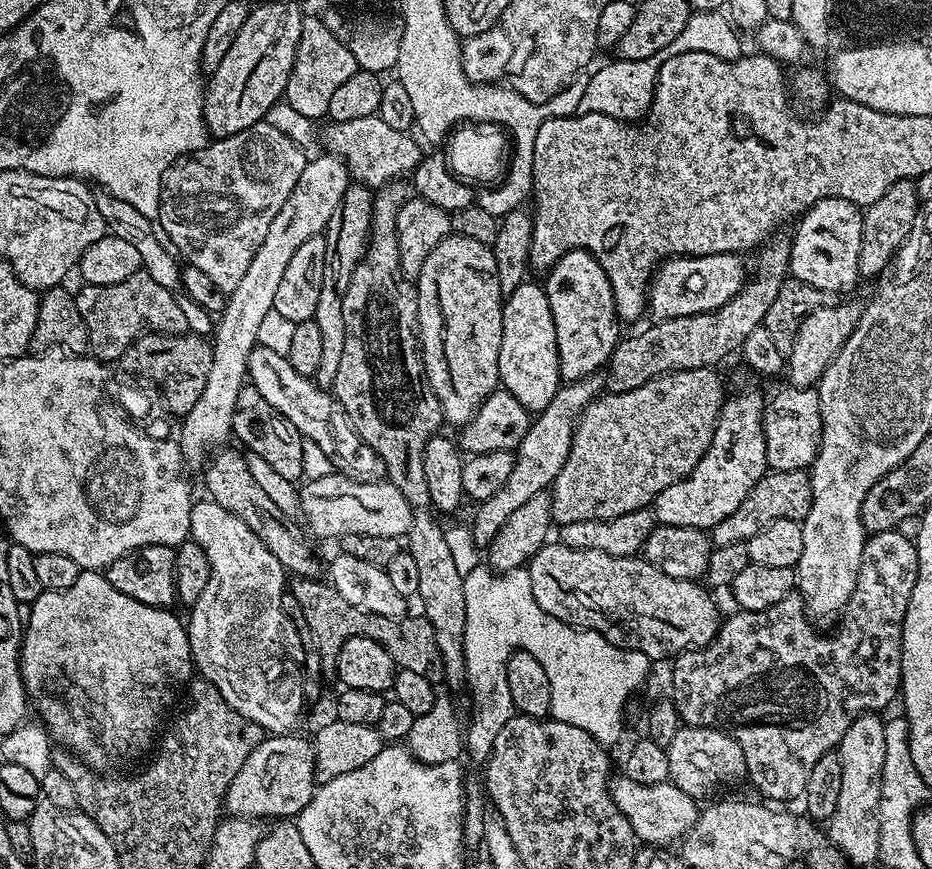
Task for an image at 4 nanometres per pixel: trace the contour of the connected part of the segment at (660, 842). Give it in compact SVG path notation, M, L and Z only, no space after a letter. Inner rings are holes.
M623 774L617 776L617 780L615 777L610 784L612 797L618 806L618 810L622 810L622 814L626 814L637 841L648 846L668 846L671 845L668 844L671 840L683 841L692 827L696 825L698 817L697 801L690 794L683 793L678 786L671 782L642 786Z

